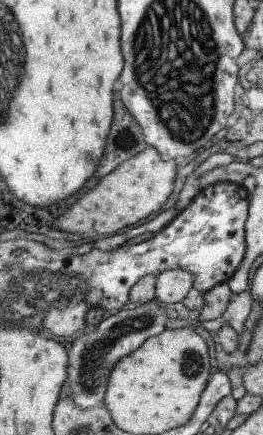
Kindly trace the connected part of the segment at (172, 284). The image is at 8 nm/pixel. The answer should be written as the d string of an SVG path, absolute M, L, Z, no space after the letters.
M168 270L157 276L156 299L160 302L184 301L194 287L194 275L190 271Z

